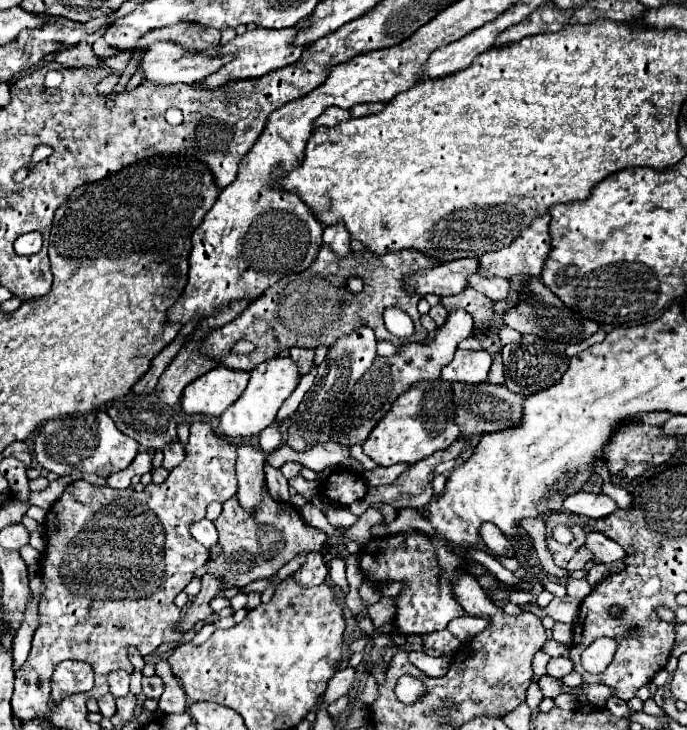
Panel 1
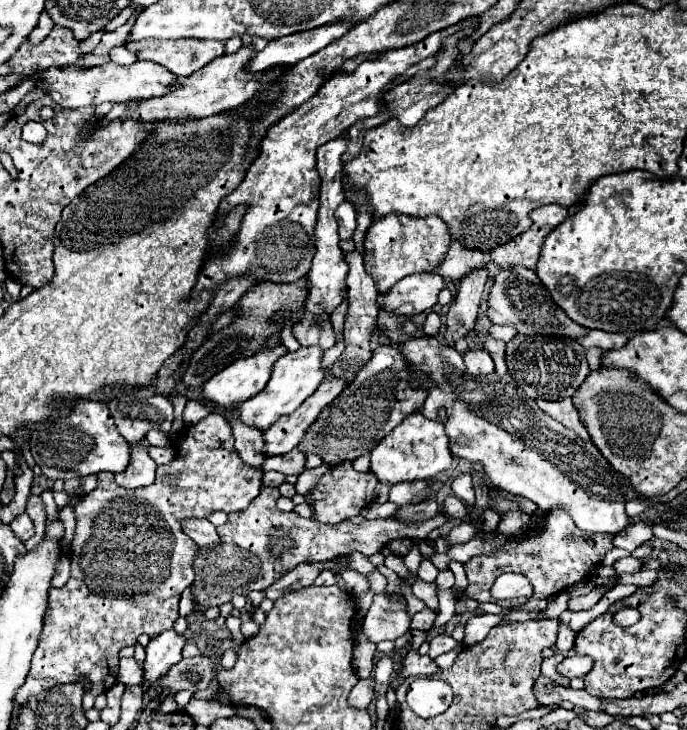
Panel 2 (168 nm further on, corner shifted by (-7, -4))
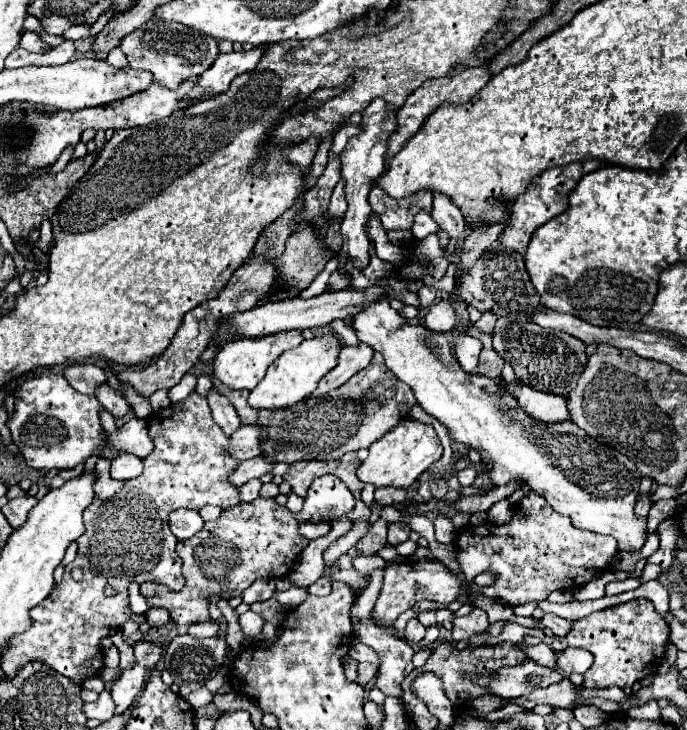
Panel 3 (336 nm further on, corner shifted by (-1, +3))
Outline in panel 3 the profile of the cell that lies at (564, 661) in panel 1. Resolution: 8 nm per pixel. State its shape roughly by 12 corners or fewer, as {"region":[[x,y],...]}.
{"region":[[567,648],[557,656],[563,674],[583,674],[593,656],[583,648]]}

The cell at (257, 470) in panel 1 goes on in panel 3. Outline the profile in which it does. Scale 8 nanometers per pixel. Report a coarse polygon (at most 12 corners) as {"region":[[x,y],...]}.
{"region":[[215,388],[209,390],[213,420],[227,436],[241,426],[235,408]]}

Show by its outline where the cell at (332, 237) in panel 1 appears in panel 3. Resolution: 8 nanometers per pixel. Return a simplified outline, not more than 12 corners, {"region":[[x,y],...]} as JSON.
{"region":[[339,180],[327,216],[337,220],[347,212],[345,180]]}

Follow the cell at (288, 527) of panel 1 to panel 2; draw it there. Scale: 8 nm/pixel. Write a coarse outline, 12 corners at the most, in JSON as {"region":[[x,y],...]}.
{"region":[[261,487],[195,559],[197,609],[265,591],[299,563],[373,555],[447,519],[327,525]]}

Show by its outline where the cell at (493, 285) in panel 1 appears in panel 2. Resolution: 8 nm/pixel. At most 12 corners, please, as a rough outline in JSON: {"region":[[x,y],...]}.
{"region":[[451,243],[435,273],[459,283],[467,273],[487,267],[481,251]]}

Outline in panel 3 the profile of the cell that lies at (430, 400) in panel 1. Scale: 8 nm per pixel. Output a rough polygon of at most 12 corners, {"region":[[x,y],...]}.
{"region":[[413,418],[369,446],[357,478],[409,488],[443,454]]}

